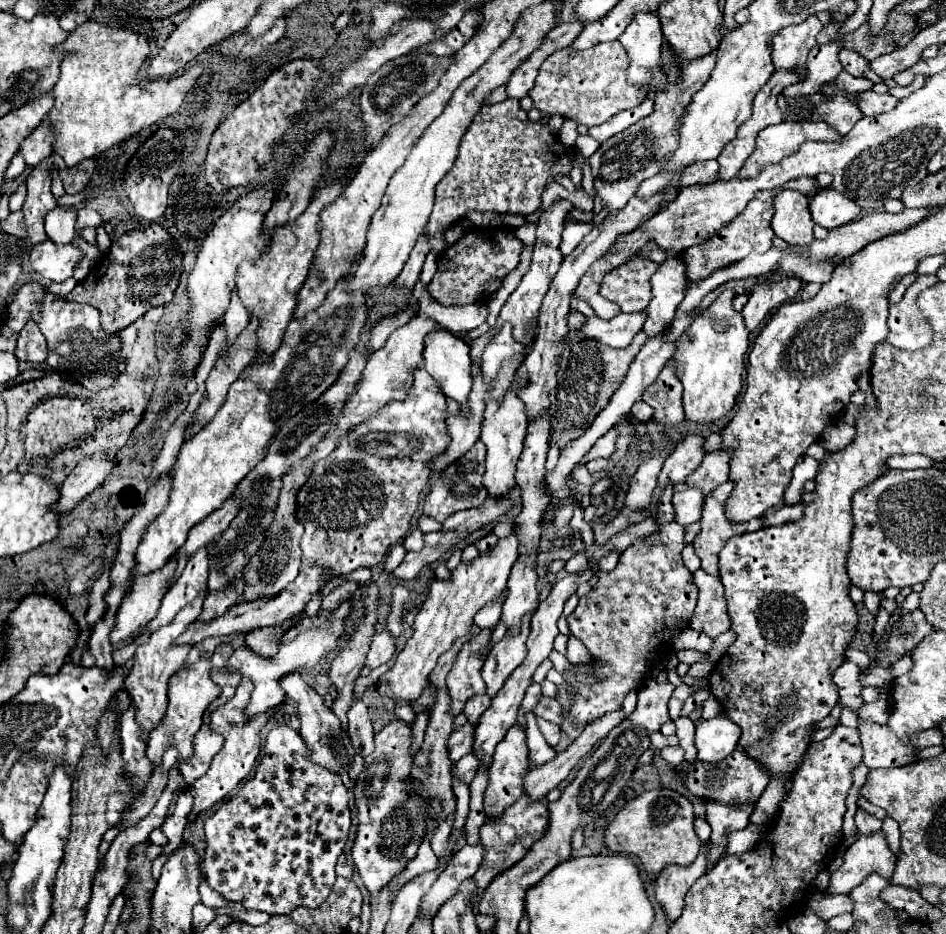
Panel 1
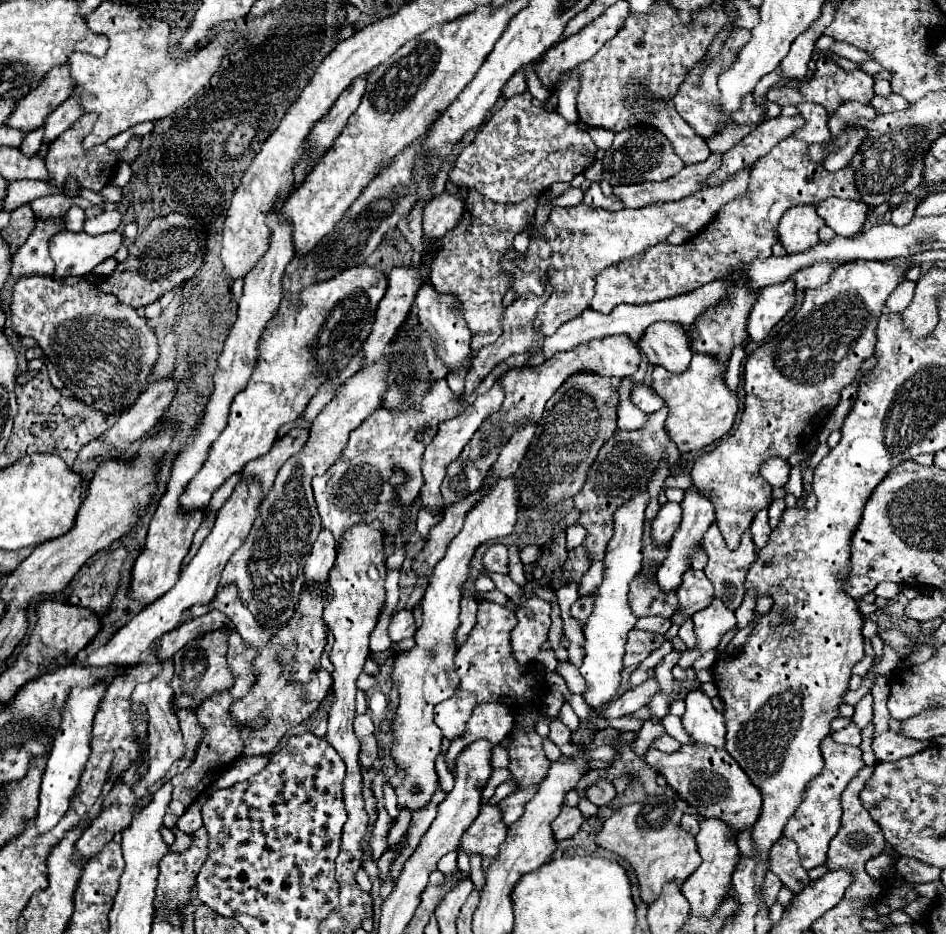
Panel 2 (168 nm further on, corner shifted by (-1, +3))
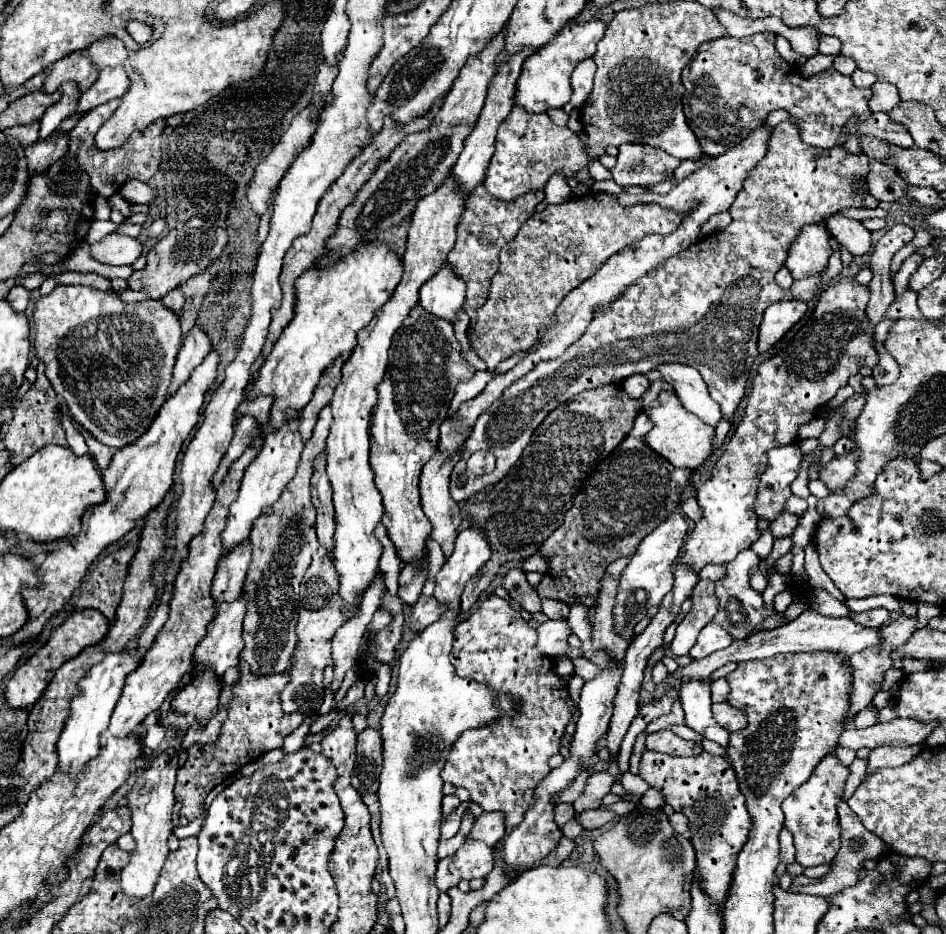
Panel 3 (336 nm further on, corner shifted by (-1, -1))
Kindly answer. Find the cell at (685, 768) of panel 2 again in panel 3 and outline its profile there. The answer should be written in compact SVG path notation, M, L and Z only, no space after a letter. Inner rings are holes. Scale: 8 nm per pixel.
M646 750L640 762L640 776L652 788L662 792L666 804L688 816L702 886L706 886L706 894L710 894L714 902L722 904L726 900L736 856L746 844L750 832L750 812L746 808L746 798L738 788L734 770L724 756L712 756L710 752L680 758Z

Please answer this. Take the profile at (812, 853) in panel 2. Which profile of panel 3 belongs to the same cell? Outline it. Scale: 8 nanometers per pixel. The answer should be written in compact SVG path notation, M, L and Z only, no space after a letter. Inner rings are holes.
M828 754L814 770L814 774L804 782L794 794L790 794L782 802L782 810L786 816L786 828L794 836L796 846L796 862L804 868L826 864L834 858L838 852L838 838L840 838L840 826L838 826L838 814L836 804L844 794L846 780L850 776L850 768L842 766L838 756Z

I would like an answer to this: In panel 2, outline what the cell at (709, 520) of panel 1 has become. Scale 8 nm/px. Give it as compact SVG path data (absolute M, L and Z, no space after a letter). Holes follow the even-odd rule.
M712 524L712 526L708 528L706 536L704 536L704 550L706 550L706 554L708 554L708 566L706 566L704 574L706 574L708 580L712 582L712 586L714 586L714 590L716 590L716 598L720 598L720 600L726 604L726 608L730 608L732 612L736 612L736 608L738 608L738 606L742 604L742 600L744 600L746 570L748 570L750 562L754 562L754 558L756 558L756 548L754 548L754 542L752 542L750 532L746 532L746 534L742 536L740 548L734 550L734 552L730 552L730 550L726 548L726 542L724 542L718 526Z

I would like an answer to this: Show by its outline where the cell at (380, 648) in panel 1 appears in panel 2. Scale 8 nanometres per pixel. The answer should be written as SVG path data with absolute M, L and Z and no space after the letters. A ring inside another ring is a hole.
M400 610L392 616L390 628L388 628L388 634L390 634L392 642L412 638L414 632L416 632L416 622L414 622L414 616L412 616L412 610Z

